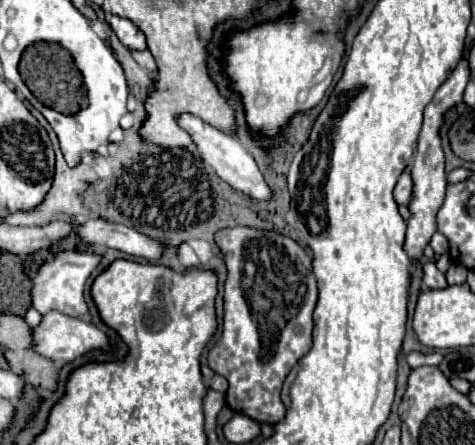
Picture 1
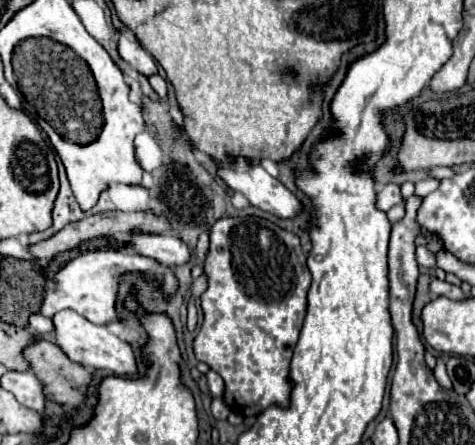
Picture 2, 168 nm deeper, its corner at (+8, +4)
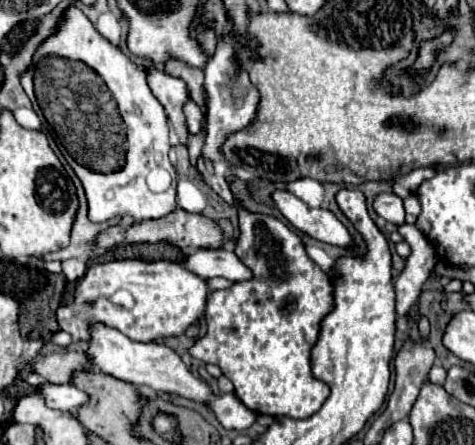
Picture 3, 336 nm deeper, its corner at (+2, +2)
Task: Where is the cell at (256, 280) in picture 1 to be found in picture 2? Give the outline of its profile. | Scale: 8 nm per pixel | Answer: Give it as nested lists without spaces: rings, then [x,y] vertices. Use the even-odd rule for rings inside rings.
[[[220,219],[214,223],[212,231],[210,231],[210,251],[208,251],[208,257],[204,261],[204,273],[208,277],[208,289],[200,295],[200,305],[202,305],[202,311],[204,311],[204,323],[202,323],[202,329],[200,333],[194,337],[194,355],[198,361],[204,361],[210,365],[210,369],[214,369],[216,373],[222,375],[224,383],[226,383],[226,391],[224,391],[224,401],[226,405],[230,407],[230,411],[238,413],[238,415],[246,415],[246,417],[252,417],[252,415],[260,415],[266,407],[270,405],[276,405],[276,407],[290,407],[290,393],[292,393],[292,379],[290,379],[290,359],[292,359],[292,349],[296,347],[296,341],[298,341],[298,335],[302,331],[302,323],[304,323],[304,315],[306,315],[306,295],[308,295],[308,289],[310,289],[310,283],[312,283],[312,277],[310,277],[310,271],[306,267],[306,255],[302,253],[302,247],[300,247],[300,239],[266,221],[266,219]]]

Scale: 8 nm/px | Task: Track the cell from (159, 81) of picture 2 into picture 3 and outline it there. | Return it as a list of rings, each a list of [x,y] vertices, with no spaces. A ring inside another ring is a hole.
[[[190,100],[183,107],[183,112],[186,117],[188,131],[191,134],[198,134],[202,124],[202,113],[200,108]]]

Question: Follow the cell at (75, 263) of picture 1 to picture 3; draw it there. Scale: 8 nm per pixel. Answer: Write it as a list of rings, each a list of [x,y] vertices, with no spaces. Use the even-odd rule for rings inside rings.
[[[108,261],[88,267],[76,283],[74,301],[56,309],[56,321],[76,341],[86,341],[86,325],[90,321],[114,327],[132,341],[156,341],[160,337],[180,335],[192,321],[198,321],[204,313],[208,293],[206,281],[176,261]]]

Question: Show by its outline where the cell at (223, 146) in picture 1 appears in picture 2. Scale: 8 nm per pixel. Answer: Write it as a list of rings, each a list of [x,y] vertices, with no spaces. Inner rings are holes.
[[[238,159],[236,171],[220,167],[218,175],[228,183],[230,189],[244,193],[254,207],[260,207],[276,217],[294,219],[304,211],[304,205],[298,201],[298,197],[286,189],[282,181],[268,175],[258,163]]]

